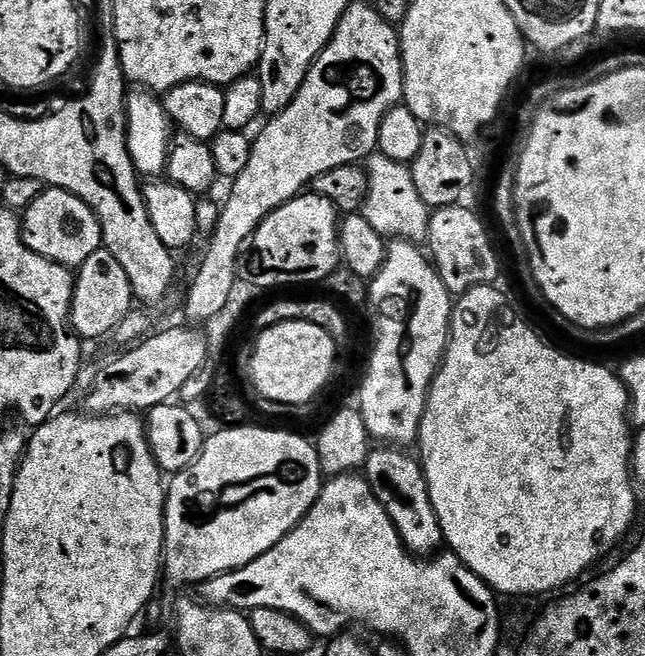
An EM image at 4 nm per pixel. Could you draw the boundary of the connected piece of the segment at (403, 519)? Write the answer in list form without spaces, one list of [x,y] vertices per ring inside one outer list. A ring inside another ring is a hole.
[[[396,446],[373,447],[364,462],[362,475],[367,480],[374,498],[382,502],[382,510],[390,514],[390,522],[394,522],[400,541],[407,546],[413,556],[428,558],[445,547],[444,531],[438,522],[434,502],[430,502],[424,465],[415,455],[407,456],[404,452],[407,451]]]

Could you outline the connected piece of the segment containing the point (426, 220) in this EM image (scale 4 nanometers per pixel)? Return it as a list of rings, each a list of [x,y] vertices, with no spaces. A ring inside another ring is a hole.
[[[379,154],[369,156],[366,167],[368,193],[362,209],[366,222],[370,222],[370,226],[374,226],[374,230],[378,230],[385,238],[403,238],[413,242],[427,241],[432,212],[426,206],[426,202],[422,202],[422,197],[414,186],[411,167]]]

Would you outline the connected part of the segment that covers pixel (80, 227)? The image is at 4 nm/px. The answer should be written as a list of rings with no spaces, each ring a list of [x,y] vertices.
[[[45,187],[43,194],[22,213],[22,239],[24,245],[42,258],[64,264],[73,270],[79,269],[90,254],[102,247],[104,239],[96,212],[65,188]]]

